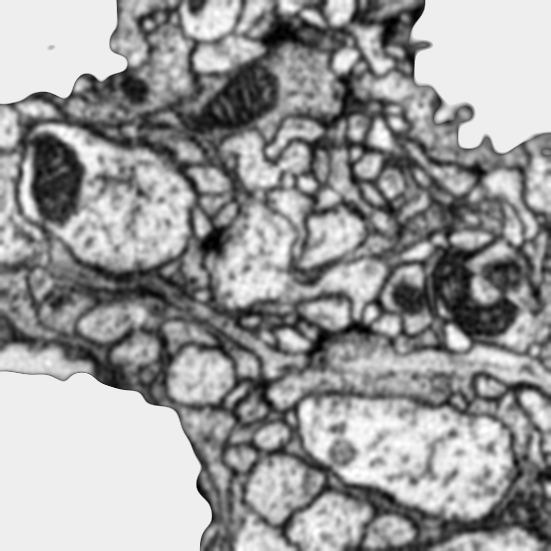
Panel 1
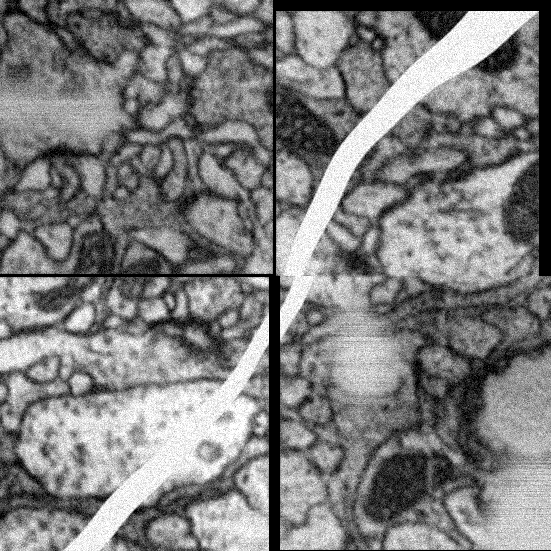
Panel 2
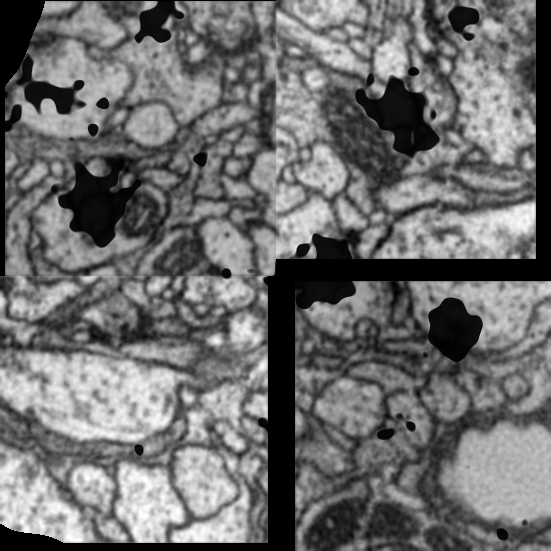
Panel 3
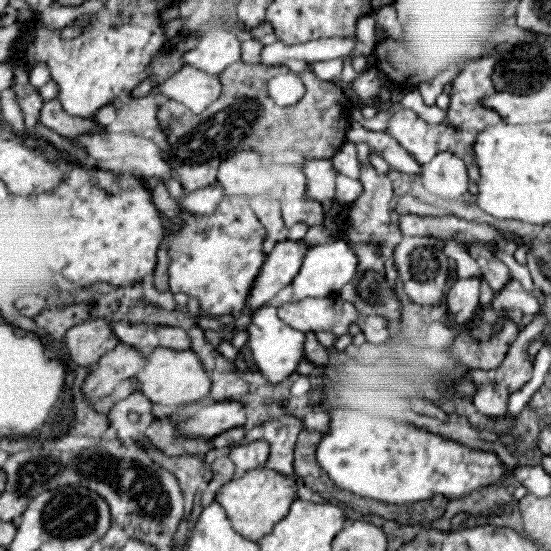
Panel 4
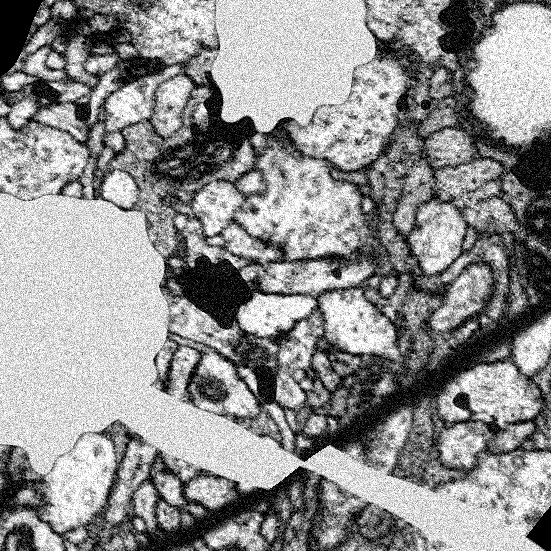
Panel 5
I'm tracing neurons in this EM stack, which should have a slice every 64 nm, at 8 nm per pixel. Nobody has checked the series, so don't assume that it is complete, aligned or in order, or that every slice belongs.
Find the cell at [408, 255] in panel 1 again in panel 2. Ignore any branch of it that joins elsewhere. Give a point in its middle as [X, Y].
[172, 243]

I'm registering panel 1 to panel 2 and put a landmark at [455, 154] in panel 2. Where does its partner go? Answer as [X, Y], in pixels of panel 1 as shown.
[119, 124]

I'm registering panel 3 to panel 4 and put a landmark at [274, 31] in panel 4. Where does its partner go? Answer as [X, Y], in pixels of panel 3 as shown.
[344, 29]

